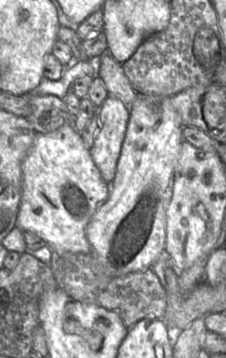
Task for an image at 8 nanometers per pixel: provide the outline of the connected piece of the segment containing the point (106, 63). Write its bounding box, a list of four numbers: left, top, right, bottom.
[98,51,138,108]

